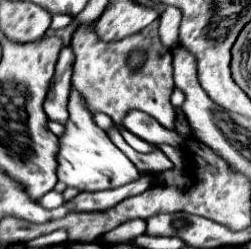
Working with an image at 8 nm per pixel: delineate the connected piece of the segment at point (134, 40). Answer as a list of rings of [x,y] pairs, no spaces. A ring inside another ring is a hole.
[[[159,21],[151,23],[143,31],[129,35],[121,41],[105,43],[97,37],[93,23],[81,25],[71,41],[71,49],[75,53],[75,67],[73,67],[73,89],[77,89],[91,113],[103,111],[107,113],[115,125],[121,125],[127,111],[141,109],[155,117],[161,125],[173,129],[175,125],[175,111],[171,105],[170,97],[173,87],[172,52],[163,47],[157,35]],[[135,51],[145,53],[145,61],[139,69],[129,67],[129,55]],[[103,65],[103,69],[101,69]]]

